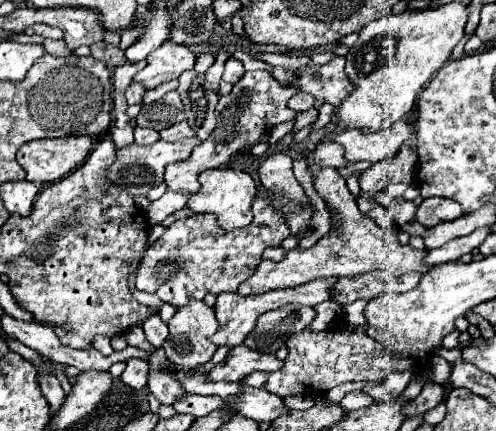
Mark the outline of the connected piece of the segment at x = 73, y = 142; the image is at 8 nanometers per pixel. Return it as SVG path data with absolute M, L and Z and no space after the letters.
M63 137L63 139L37 139L25 143L17 161L27 171L27 181L53 183L79 167L91 151L91 137Z

